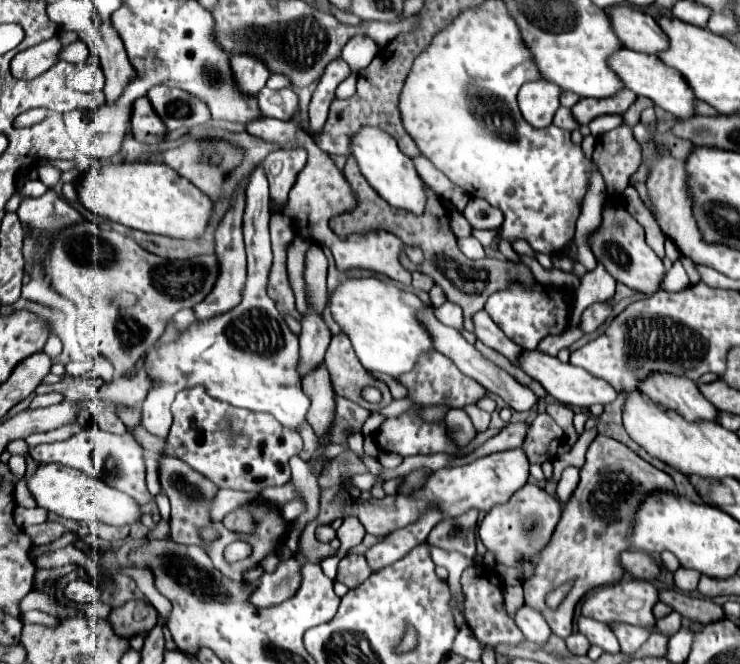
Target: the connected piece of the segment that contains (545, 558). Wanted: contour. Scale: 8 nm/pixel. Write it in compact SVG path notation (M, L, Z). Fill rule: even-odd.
M598 435L590 443L586 463L580 469L580 483L566 503L548 545L530 557L534 571L522 583L524 603L544 615L554 635L566 639L572 633L574 607L584 593L600 585L610 585L624 575L616 557L628 549L626 533L632 527L636 505L656 487L672 491L674 481L668 473L652 467L632 449L608 435ZM542 565L548 565L546 573L542 573ZM566 583L572 583L570 591L556 609L550 609L546 605L546 595Z

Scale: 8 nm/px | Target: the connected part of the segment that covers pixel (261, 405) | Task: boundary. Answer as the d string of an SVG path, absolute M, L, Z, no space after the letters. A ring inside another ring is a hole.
M262 161L250 171L244 195L246 209L242 233L248 255L248 281L242 303L232 311L214 317L214 321L190 325L174 343L162 345L146 355L146 371L156 381L156 385L142 403L140 425L154 437L168 437L172 425L172 399L180 389L192 385L204 385L212 397L234 407L272 413L284 427L292 431L296 431L306 421L310 399L302 389L302 379L298 373L298 337L290 331L290 327L278 313L276 303L266 293L272 249L268 235L268 179Z

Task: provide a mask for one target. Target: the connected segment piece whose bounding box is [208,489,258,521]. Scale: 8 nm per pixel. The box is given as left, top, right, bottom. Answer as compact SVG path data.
M220 489L216 493L216 497L212 499L210 507L208 507L208 513L210 513L210 519L212 521L222 521L226 513L234 511L236 507L240 507L242 503L246 501L252 501L256 499L258 493L236 493L234 489Z

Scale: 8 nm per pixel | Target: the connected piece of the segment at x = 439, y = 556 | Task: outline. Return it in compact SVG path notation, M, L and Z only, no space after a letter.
M430 545L430 557L436 565L442 565L448 569L448 583L452 589L458 589L458 607L462 611L462 591L460 591L460 573L472 565L474 561L472 559L466 559L462 553L452 553L452 551L444 551L444 549L438 549L438 547L432 547Z

